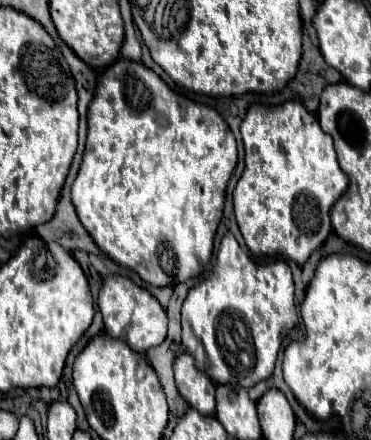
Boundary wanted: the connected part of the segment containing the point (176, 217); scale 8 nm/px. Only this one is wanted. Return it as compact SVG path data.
M118 59L112 67L106 69L106 73L102 75L102 81L96 89L96 95L90 103L88 109L88 141L86 141L86 151L84 151L84 159L78 171L78 177L74 179L72 185L72 201L74 207L78 209L78 217L82 221L82 225L86 225L86 231L94 237L94 243L118 265L132 269L134 273L138 273L138 277L154 287L168 287L168 285L178 285L190 277L200 275L200 271L208 265L210 255L212 255L212 243L214 243L214 233L216 227L220 223L222 217L222 209L224 209L224 191L228 185L228 179L234 173L238 155L236 155L236 139L232 135L232 131L228 129L226 121L208 105L198 105L194 101L187 104L187 99L180 96L176 91L172 91L166 81L154 73L152 69L144 67L138 61L126 61L126 59Z

